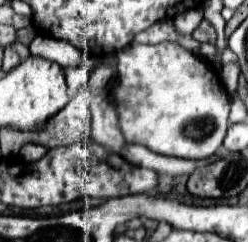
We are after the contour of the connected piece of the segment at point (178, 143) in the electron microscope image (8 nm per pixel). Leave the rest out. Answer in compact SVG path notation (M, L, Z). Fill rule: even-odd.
M163 41L157 45L131 43L127 49L117 53L117 61L119 79L115 83L113 97L119 109L121 131L129 143L139 143L155 153L181 159L207 159L219 151L229 127L229 95L219 77L201 57L179 43Z

